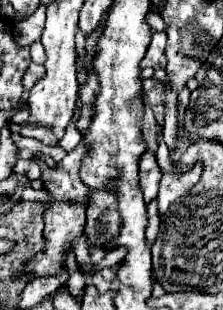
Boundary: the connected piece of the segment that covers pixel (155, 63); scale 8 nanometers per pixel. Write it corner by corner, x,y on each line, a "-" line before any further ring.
152,30
152,40
148,44
148,54
144,62
140,62
142,68
164,68
164,46
166,46
166,34

